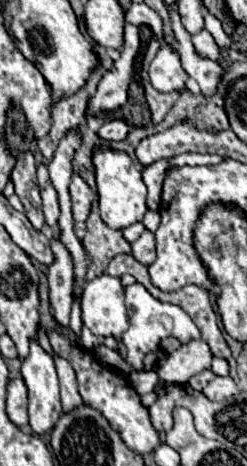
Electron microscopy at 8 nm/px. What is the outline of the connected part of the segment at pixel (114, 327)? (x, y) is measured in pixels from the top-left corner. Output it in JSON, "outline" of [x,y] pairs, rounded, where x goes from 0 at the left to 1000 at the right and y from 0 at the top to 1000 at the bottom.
{"outline":[[[413,588],[340,614],[332,691],[389,721],[486,725],[518,704],[486,597]]]}

